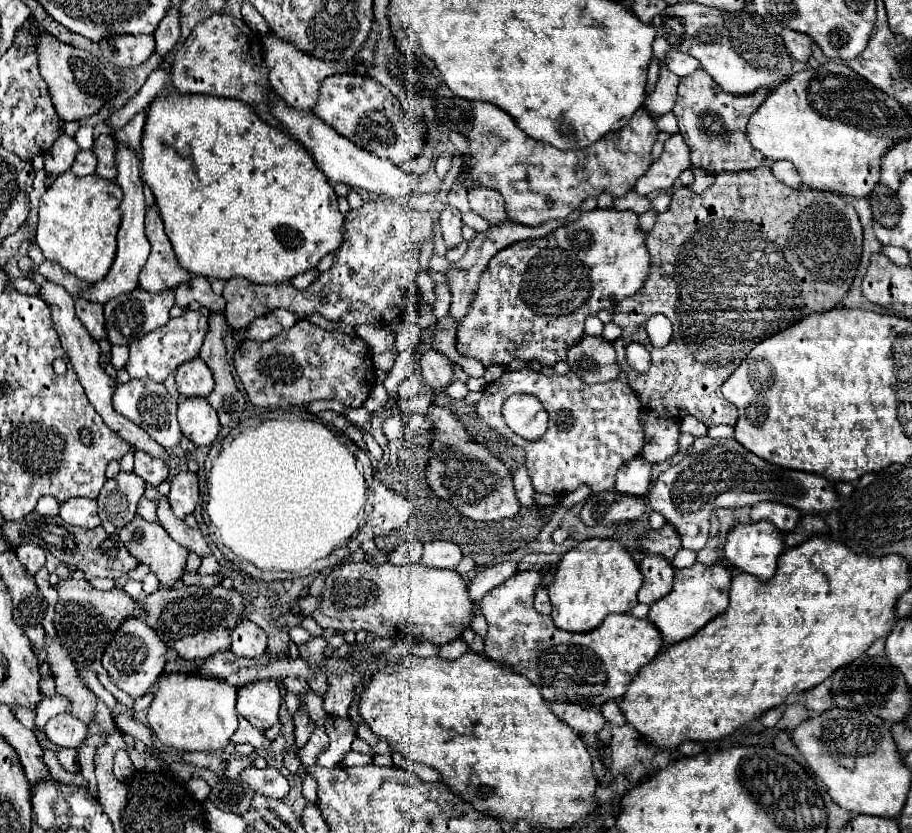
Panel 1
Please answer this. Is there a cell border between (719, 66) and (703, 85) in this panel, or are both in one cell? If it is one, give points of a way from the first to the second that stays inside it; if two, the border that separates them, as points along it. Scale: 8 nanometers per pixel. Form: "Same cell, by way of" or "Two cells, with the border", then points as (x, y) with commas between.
Two cells, with the border (702, 68), (711, 75), (715, 83), (723, 91), (733, 95), (750, 95), (763, 87), (771, 89)

